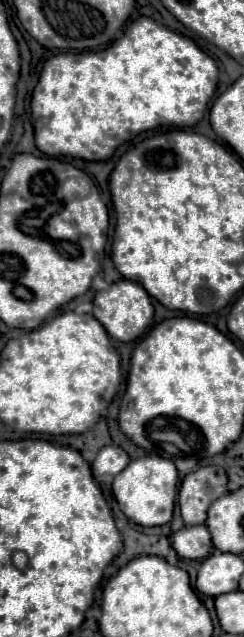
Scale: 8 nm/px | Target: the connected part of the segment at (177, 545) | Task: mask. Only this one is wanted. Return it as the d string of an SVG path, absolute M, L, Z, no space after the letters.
M206 525L184 527L172 535L172 547L184 559L204 559L212 551L212 537Z

